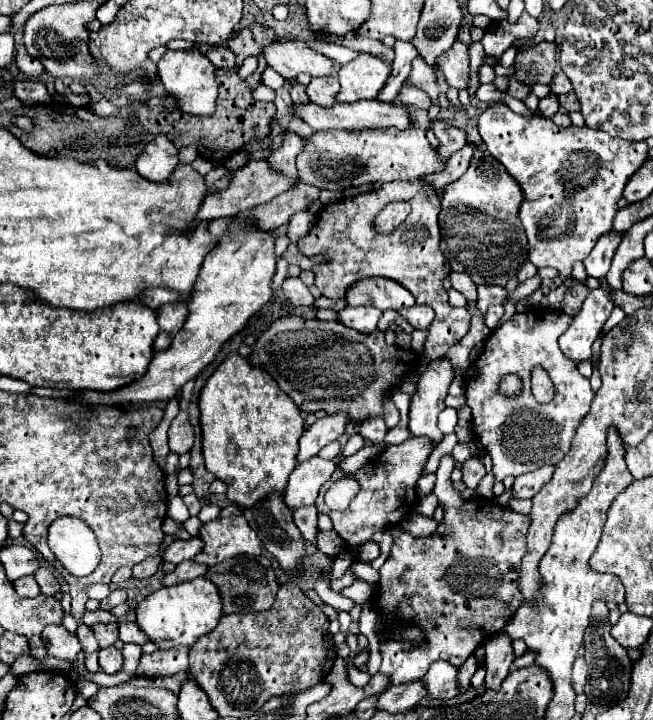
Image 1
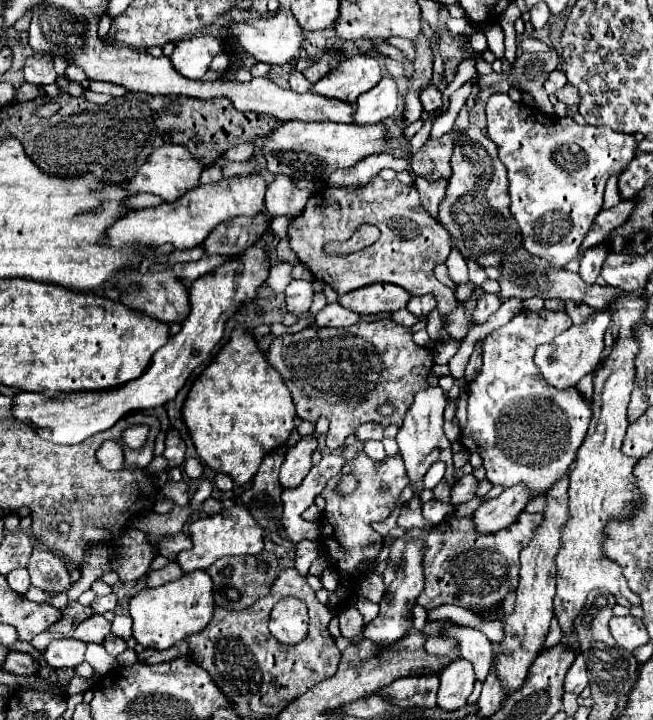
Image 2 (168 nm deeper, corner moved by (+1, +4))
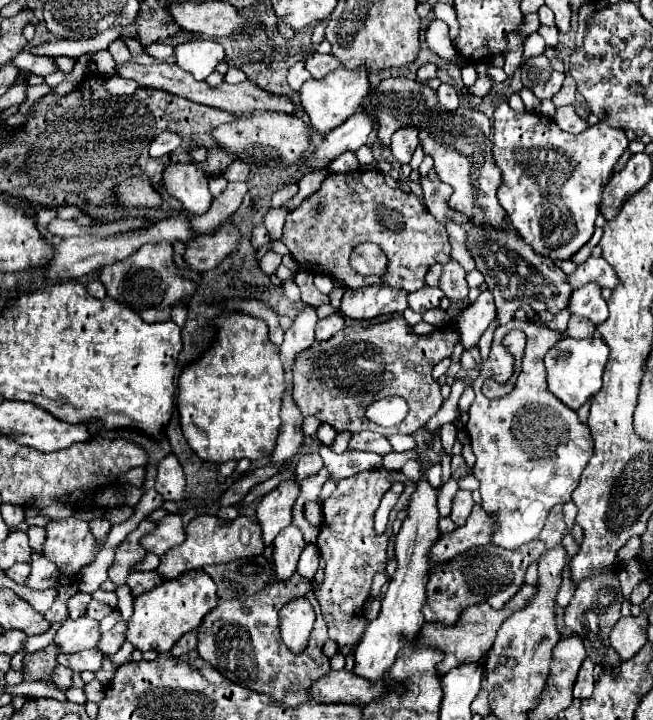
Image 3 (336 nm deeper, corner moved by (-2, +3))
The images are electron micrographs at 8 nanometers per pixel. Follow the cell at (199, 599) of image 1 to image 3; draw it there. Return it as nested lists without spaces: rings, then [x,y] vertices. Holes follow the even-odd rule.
[[[204,570],[184,572],[174,580],[164,580],[150,592],[144,592],[134,598],[134,614],[128,620],[124,638],[136,650],[156,650],[170,652],[170,648],[190,630],[196,630],[202,624],[202,618],[218,604],[216,584]]]

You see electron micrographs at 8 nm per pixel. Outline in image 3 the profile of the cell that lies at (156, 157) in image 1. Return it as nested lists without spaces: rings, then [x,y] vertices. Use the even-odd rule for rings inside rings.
[[[170,164],[164,172],[166,192],[184,204],[188,214],[204,214],[212,204],[208,176],[194,164]]]

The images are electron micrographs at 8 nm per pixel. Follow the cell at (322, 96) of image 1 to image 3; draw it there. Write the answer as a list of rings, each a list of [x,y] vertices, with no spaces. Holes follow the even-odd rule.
[[[314,54],[310,60],[306,60],[306,70],[312,74],[312,78],[324,78],[338,66],[340,66],[340,62],[332,54],[328,54],[328,56]]]

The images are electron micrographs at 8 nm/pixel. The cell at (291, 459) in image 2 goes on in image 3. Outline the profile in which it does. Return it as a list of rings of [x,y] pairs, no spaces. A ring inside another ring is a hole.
[[[288,480],[260,500],[256,508],[256,520],[262,528],[264,546],[270,546],[278,532],[292,524],[292,504],[298,498],[298,492],[300,492],[298,482]]]

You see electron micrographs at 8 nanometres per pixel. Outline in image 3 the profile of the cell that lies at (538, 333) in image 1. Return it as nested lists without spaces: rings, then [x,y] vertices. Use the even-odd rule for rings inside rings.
[[[516,320],[516,328],[526,334],[526,352],[514,390],[504,398],[488,400],[480,392],[482,380],[478,380],[472,386],[476,398],[466,424],[476,454],[472,474],[480,480],[482,508],[498,522],[492,544],[510,550],[538,538],[550,510],[570,500],[592,456],[590,428],[578,420],[574,410],[558,402],[546,384],[544,356],[564,334],[528,320]]]

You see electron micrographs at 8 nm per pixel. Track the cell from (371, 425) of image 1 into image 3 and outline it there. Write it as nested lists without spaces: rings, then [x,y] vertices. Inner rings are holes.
[[[358,432],[358,436],[350,438],[348,450],[362,450],[362,452],[374,452],[374,454],[390,454],[392,446],[390,442],[376,432]]]

